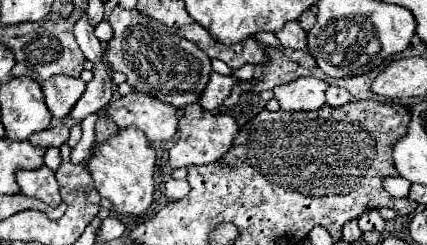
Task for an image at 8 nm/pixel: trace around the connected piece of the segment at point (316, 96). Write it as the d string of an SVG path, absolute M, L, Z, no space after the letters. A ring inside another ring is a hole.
M298 77L296 81L274 87L274 95L276 95L276 99L284 111L318 111L326 103L326 99L324 99L326 89L328 89L328 83L322 79Z

